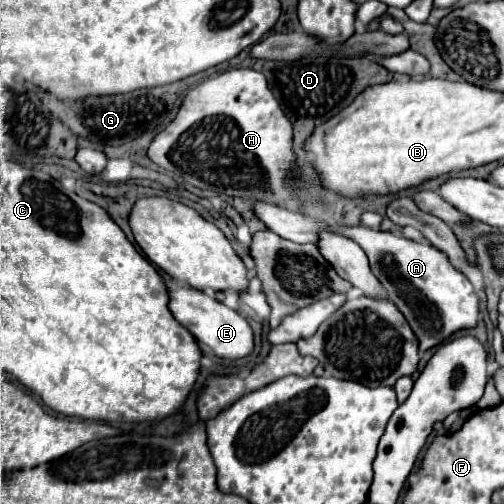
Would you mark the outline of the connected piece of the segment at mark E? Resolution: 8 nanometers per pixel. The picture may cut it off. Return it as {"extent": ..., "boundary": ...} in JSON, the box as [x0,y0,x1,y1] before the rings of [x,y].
{"extent":[169,286,253,360],"boundary":[[[185,286],[173,288],[169,290],[169,310],[179,320],[179,324],[183,324],[197,338],[197,342],[209,348],[215,356],[225,358],[225,360],[237,360],[251,354],[253,330],[247,324],[247,320],[239,316],[235,310],[211,298],[209,294],[195,288],[185,288]]]}

